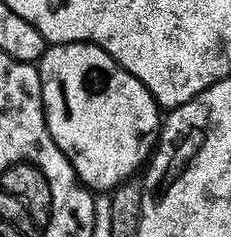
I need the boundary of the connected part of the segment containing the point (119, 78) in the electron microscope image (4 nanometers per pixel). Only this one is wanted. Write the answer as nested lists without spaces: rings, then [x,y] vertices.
[[[53,43],[45,46],[38,70],[50,137],[54,137],[58,149],[66,153],[85,187],[96,193],[111,192],[119,183],[133,178],[149,162],[162,126],[161,108],[146,85],[142,85],[138,77],[126,73],[110,53],[93,43]]]

